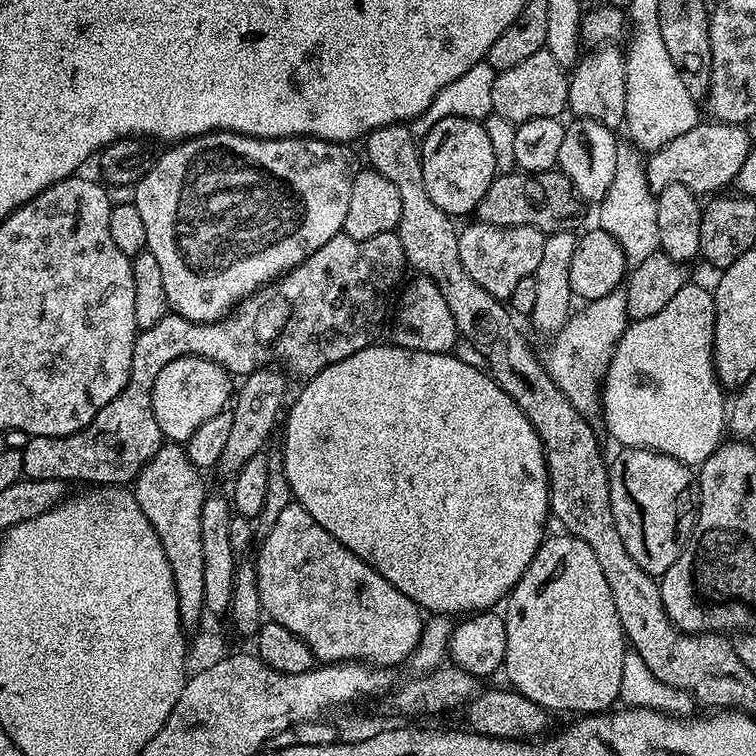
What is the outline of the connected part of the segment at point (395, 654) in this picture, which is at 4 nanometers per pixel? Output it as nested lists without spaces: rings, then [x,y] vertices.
[[[288,504],[261,544],[264,545],[254,559],[260,607],[269,621],[286,626],[290,634],[305,640],[317,661],[325,665],[363,662],[369,666],[388,666],[384,664],[400,664],[403,660],[405,663],[420,645],[426,623],[421,608],[318,526],[302,505]]]

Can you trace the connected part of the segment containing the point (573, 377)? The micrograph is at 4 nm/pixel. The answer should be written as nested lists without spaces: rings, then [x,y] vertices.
[[[620,290],[601,300],[589,300],[583,307],[581,312],[573,311],[561,332],[556,333],[553,341],[555,344],[548,352],[546,367],[558,390],[562,390],[562,394],[570,398],[575,408],[592,422],[602,412],[602,381],[608,372],[608,362],[630,321],[628,301],[625,293]]]

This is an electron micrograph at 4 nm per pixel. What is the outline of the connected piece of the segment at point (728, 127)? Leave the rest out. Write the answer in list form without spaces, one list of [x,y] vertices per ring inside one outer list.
[[[699,122],[686,134],[674,138],[646,160],[648,186],[659,194],[671,184],[681,184],[695,194],[716,194],[735,181],[748,157],[750,137],[743,127],[734,124]]]

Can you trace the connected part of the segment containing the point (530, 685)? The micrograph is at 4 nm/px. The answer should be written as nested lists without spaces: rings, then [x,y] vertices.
[[[559,534],[549,535],[534,554],[530,566],[522,574],[522,578],[516,583],[510,595],[507,597],[508,609],[502,612],[504,625],[506,626],[506,654],[502,665],[503,675],[508,675],[507,683],[515,691],[521,692],[526,698],[530,698],[536,704],[540,704],[546,710],[556,712],[576,712],[572,714],[599,714],[609,711],[612,703],[620,700],[620,687],[622,686],[622,666],[624,665],[624,654],[626,651],[626,637],[624,627],[618,616],[618,610],[614,604],[614,594],[610,592],[610,585],[606,580],[606,574],[602,566],[598,564],[598,558],[594,558],[594,550],[586,546],[577,536]]]

